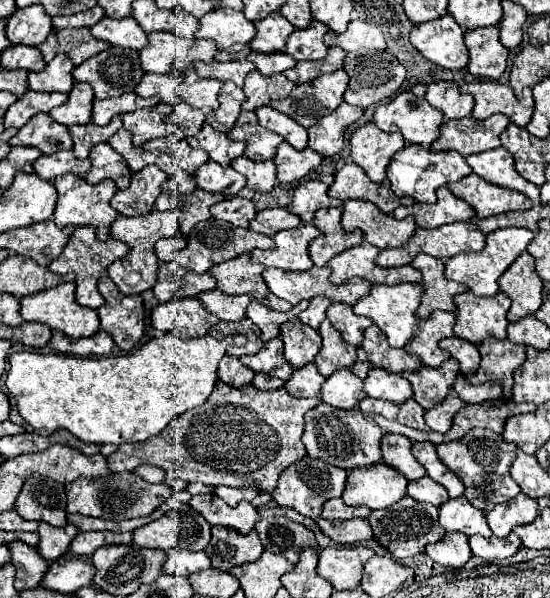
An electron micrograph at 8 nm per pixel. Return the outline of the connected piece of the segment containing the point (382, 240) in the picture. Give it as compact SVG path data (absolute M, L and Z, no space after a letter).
M347 199L343 203L341 225L345 231L361 229L365 241L377 249L391 249L403 245L415 231L415 219L405 217L397 221L393 215L381 213L371 201Z

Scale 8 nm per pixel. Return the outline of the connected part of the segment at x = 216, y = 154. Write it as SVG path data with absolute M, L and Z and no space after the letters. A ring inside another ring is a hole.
M203 123L201 131L193 137L187 137L187 143L195 149L203 149L209 153L213 161L217 161L223 167L229 167L231 161L239 155L243 155L245 143L243 141L233 141L227 137L227 133L215 131L209 123Z

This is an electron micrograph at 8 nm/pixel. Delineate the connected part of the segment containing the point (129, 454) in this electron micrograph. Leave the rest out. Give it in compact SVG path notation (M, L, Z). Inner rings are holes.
M217 381L203 407L181 413L161 435L143 441L141 445L119 445L117 451L107 457L107 463L113 473L133 471L143 463L161 467L187 483L239 487L243 481L255 481L261 489L271 491L275 489L281 471L307 455L305 445L299 441L305 425L303 415L317 403L317 397L295 399L283 387L263 391L249 383L237 389Z

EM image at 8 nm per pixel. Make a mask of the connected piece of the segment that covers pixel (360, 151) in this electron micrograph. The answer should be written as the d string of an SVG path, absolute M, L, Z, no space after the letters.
M367 123L359 127L351 135L349 143L351 143L353 163L363 167L367 177L375 183L385 181L385 169L393 153L405 147L405 141L403 137L399 137L399 133L385 133L377 129L375 123Z

